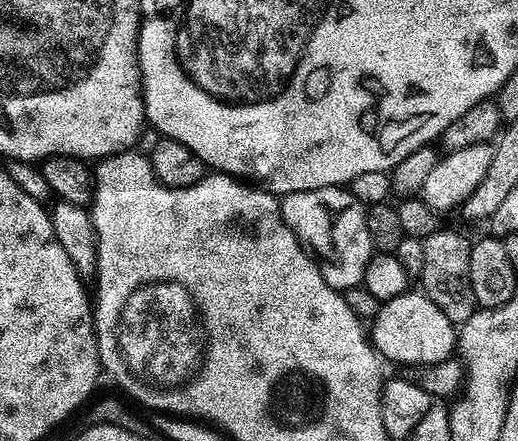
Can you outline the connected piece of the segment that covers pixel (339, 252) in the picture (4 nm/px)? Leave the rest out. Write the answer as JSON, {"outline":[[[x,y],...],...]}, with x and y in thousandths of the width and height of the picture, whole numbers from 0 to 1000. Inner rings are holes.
{"outline":[[[658,420],[571,433],[541,444],[541,454],[546,501],[554,501],[581,562],[610,592],[624,637],[660,664],[672,651],[691,649],[703,635],[705,603],[724,574],[710,526],[707,463]]]}

